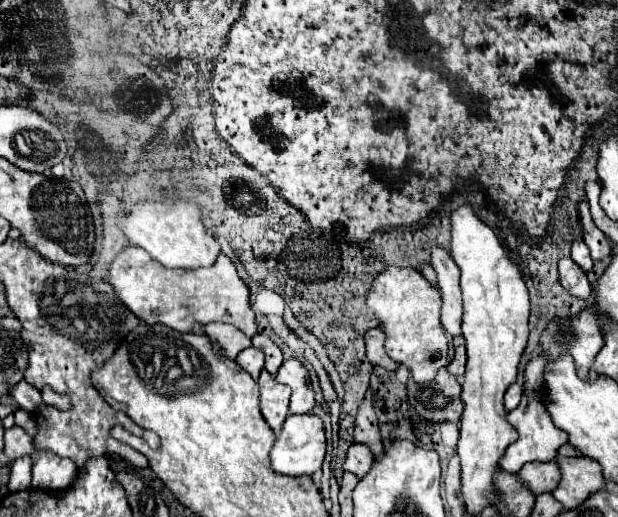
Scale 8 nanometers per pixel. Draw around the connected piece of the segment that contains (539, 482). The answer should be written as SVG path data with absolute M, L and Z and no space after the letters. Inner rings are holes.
M552 458L550 462L530 462L522 466L522 470L518 472L518 478L524 484L528 484L534 494L554 492L560 482L558 458Z

